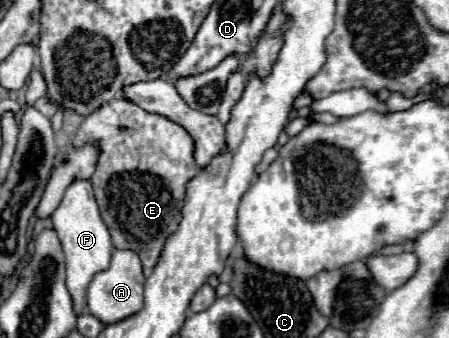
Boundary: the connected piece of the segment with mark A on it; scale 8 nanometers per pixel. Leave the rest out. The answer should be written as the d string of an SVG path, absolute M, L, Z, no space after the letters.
M114 250L108 270L98 272L88 286L88 310L92 316L98 316L102 322L118 322L126 316L132 316L142 308L144 298L144 270L140 256L134 250Z

